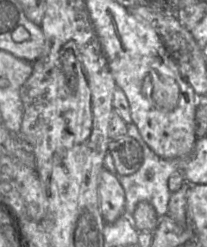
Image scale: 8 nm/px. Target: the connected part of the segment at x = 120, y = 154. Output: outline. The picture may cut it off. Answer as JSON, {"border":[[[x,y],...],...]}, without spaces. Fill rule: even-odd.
{"border":[[[119,137],[112,139],[108,144],[103,168],[118,176],[137,172],[144,161],[142,146],[150,148],[143,138]]]}

